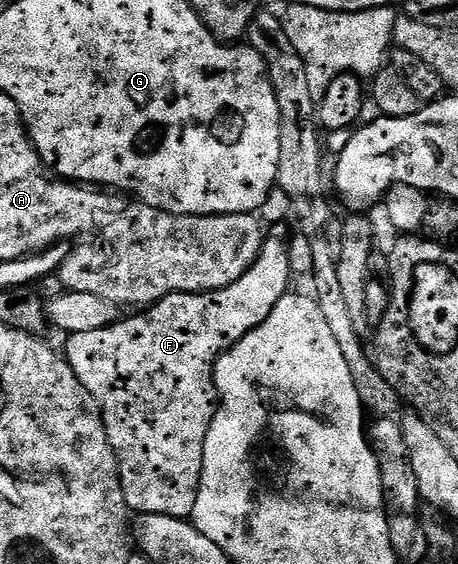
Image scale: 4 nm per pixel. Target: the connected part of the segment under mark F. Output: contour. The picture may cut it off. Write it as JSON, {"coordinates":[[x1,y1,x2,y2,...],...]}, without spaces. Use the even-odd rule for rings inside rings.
{"coordinates":[[284,225,271,228,260,246,256,263,250,265,234,285,226,285,217,291,167,295,143,313,133,314,136,315,133,319,124,317,106,329,67,336,68,363,104,416,108,440,120,462,120,484,129,512,165,514,185,520,191,516,198,497,204,441,218,406,214,394,214,368,221,355,242,341,246,333,258,329,258,325,274,313,281,297,289,294,288,282,293,282,294,276,288,252,290,231,286,228]]}

